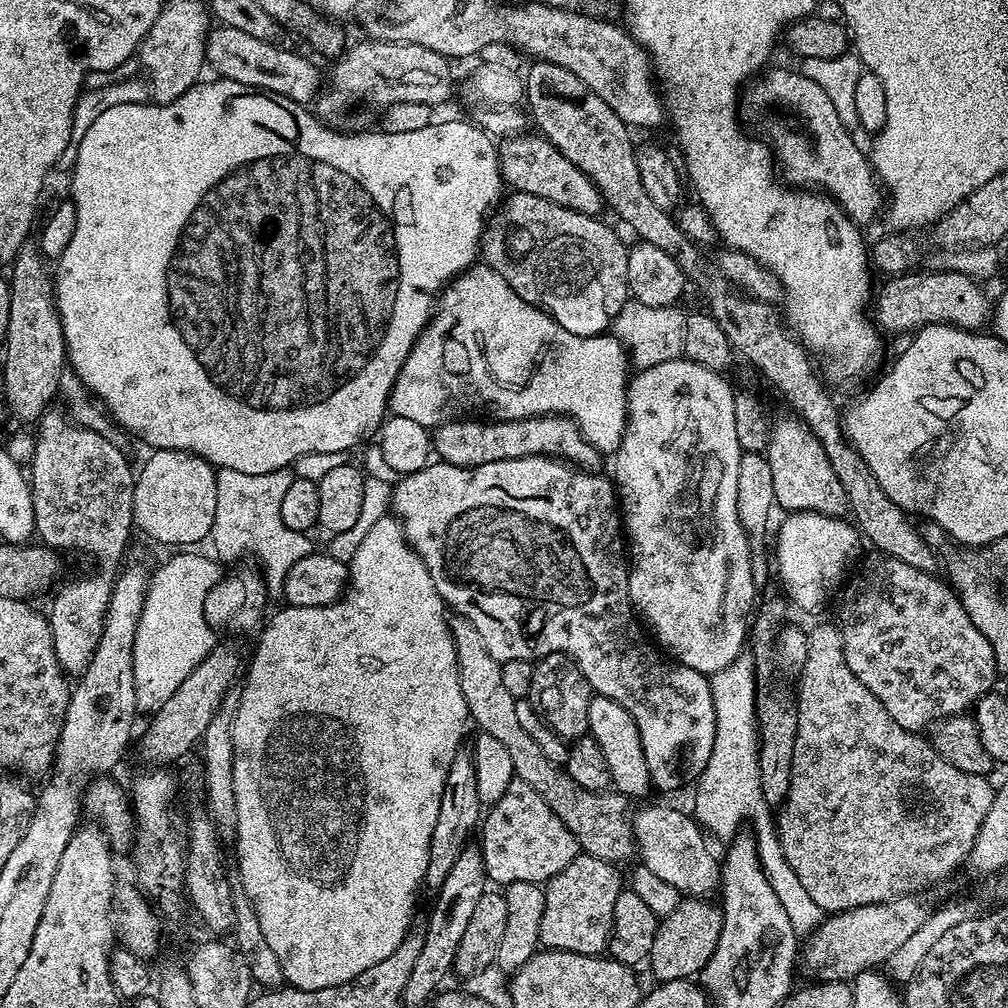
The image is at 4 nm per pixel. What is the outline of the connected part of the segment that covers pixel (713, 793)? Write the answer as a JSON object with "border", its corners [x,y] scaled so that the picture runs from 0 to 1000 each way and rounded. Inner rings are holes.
{"border":[[[739,645],[734,651],[724,657],[716,665],[705,668],[702,676],[704,688],[708,692],[708,742],[704,744],[704,754],[696,764],[694,773],[689,775],[690,791],[687,794],[686,805],[688,807],[689,814],[697,819],[703,826],[707,825],[715,835],[721,835],[735,822],[737,813],[743,813],[745,824],[750,831],[752,839],[752,851],[756,855],[756,863],[760,863],[760,871],[764,871],[764,880],[768,887],[772,887],[772,895],[776,895],[780,907],[784,910],[784,919],[792,927],[805,927],[810,924],[813,914],[818,912],[819,906],[800,887],[796,875],[792,875],[792,867],[780,855],[780,847],[776,843],[774,826],[770,824],[767,803],[760,796],[754,779],[754,751],[752,749],[752,719],[750,716],[750,655],[745,646]]]}

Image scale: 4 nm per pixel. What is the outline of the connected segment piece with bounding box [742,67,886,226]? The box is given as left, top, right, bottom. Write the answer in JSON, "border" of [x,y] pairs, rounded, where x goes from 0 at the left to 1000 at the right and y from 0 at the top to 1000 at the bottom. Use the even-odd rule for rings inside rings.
{"border":[[[789,66],[765,67],[753,72],[737,88],[737,122],[743,128],[751,127],[746,129],[764,144],[783,184],[794,188],[816,188],[849,223],[863,221],[872,210],[874,213],[879,194],[858,148],[856,151],[849,144],[846,132],[835,123],[814,85]]]}

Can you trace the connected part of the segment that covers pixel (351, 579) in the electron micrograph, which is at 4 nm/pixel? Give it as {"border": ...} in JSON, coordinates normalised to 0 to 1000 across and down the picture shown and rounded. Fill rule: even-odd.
{"border":[[[384,511],[375,513],[362,526],[361,533],[354,538],[353,545],[349,548],[349,556],[344,557],[345,582],[341,584],[341,590],[336,595],[321,601],[304,601],[303,603],[282,601],[279,607],[271,609],[270,616],[268,616],[268,611],[265,618],[261,620],[260,626],[257,628],[258,636],[254,639],[254,648],[251,649],[250,656],[246,659],[246,672],[242,675],[242,683],[237,684],[238,695],[230,713],[230,731],[232,732],[230,767],[232,768],[232,796],[236,804],[232,840],[234,840],[234,861],[238,864],[236,876],[240,878],[242,886],[250,893],[252,903],[256,907],[256,919],[260,919],[260,927],[263,929],[268,942],[272,942],[272,950],[276,950],[276,954],[280,958],[283,973],[289,979],[300,982],[319,982],[323,978],[335,978],[339,974],[347,974],[352,968],[359,966],[359,962],[367,962],[367,958],[379,954],[379,950],[387,950],[387,946],[391,946],[391,942],[395,942],[395,938],[399,938],[399,935],[410,920],[409,900],[413,897],[413,884],[418,884],[421,875],[423,855],[427,847],[427,827],[431,827],[431,818],[435,813],[435,800],[438,797],[438,784],[442,780],[442,768],[446,768],[446,756],[450,756],[452,747],[457,745],[456,733],[460,730],[460,721],[465,721],[466,718],[462,692],[458,688],[458,677],[454,673],[454,649],[450,645],[446,611],[442,606],[440,594],[435,589],[435,585],[431,585],[431,573],[427,573],[427,565],[423,565],[423,558],[419,558],[417,551],[405,540],[397,517],[393,515],[392,511]]]}

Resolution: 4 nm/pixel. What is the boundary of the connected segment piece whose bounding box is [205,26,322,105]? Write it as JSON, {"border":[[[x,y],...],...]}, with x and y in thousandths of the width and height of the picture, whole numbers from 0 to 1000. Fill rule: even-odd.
{"border":[[[214,26],[207,31],[203,54],[215,76],[235,79],[251,89],[274,91],[300,104],[313,100],[319,87],[316,69],[304,57],[278,47],[277,43],[266,44],[260,38],[252,38],[252,34],[244,34],[244,30]]]}

